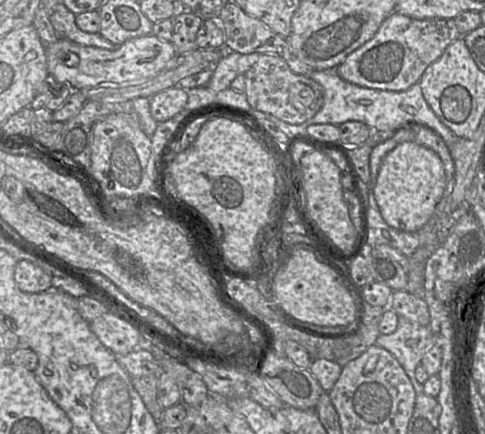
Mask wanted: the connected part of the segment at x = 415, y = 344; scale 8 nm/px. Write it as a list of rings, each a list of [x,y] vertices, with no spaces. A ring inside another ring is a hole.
[[[398,316],[395,332],[379,335],[375,345],[390,352],[404,369],[417,395],[424,394],[423,384],[415,377],[415,369],[424,354],[435,345],[435,336],[430,324],[421,326]]]

